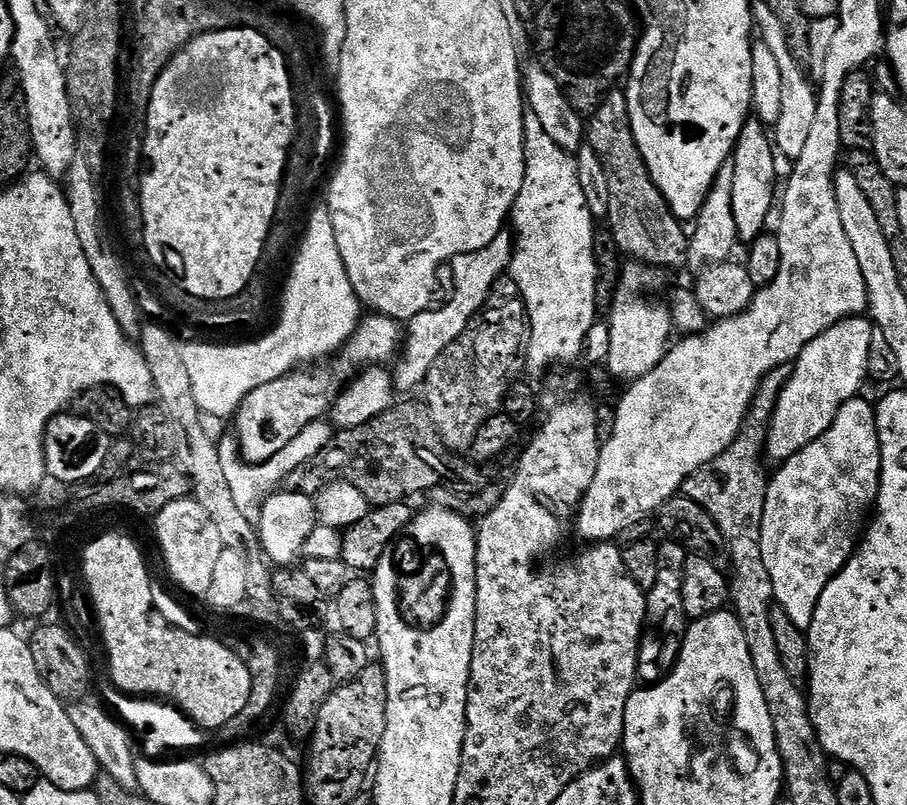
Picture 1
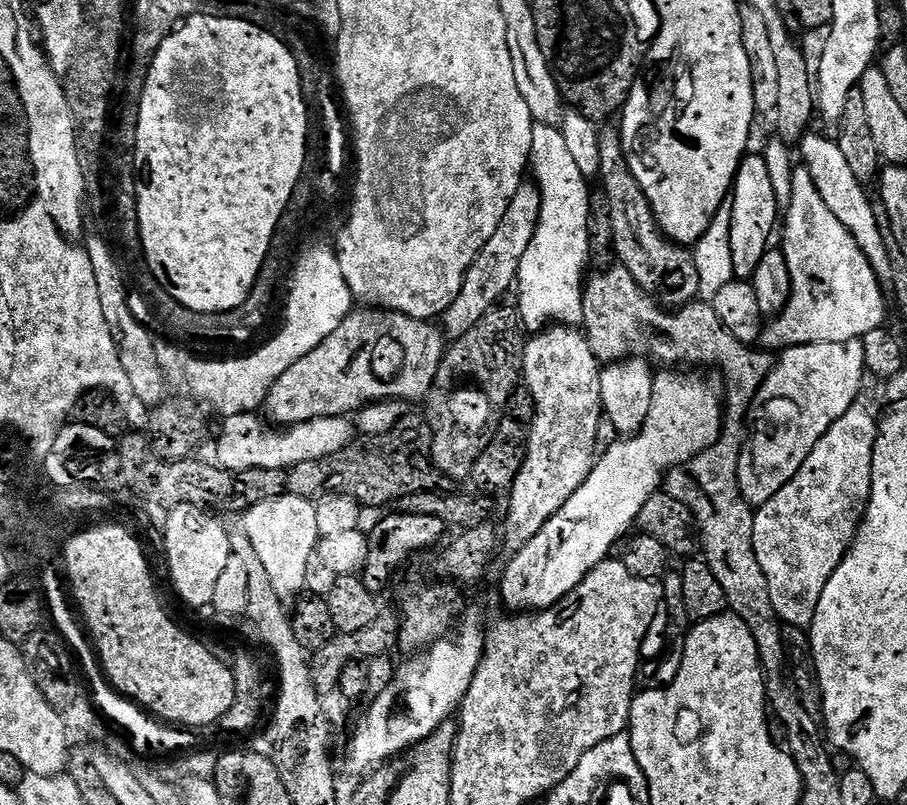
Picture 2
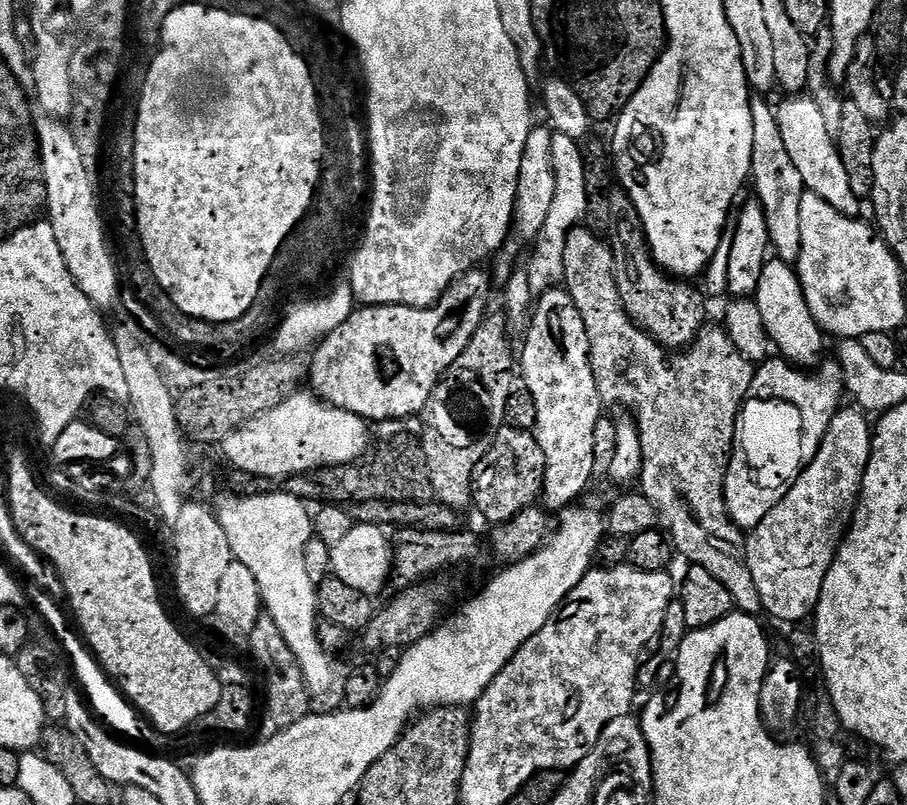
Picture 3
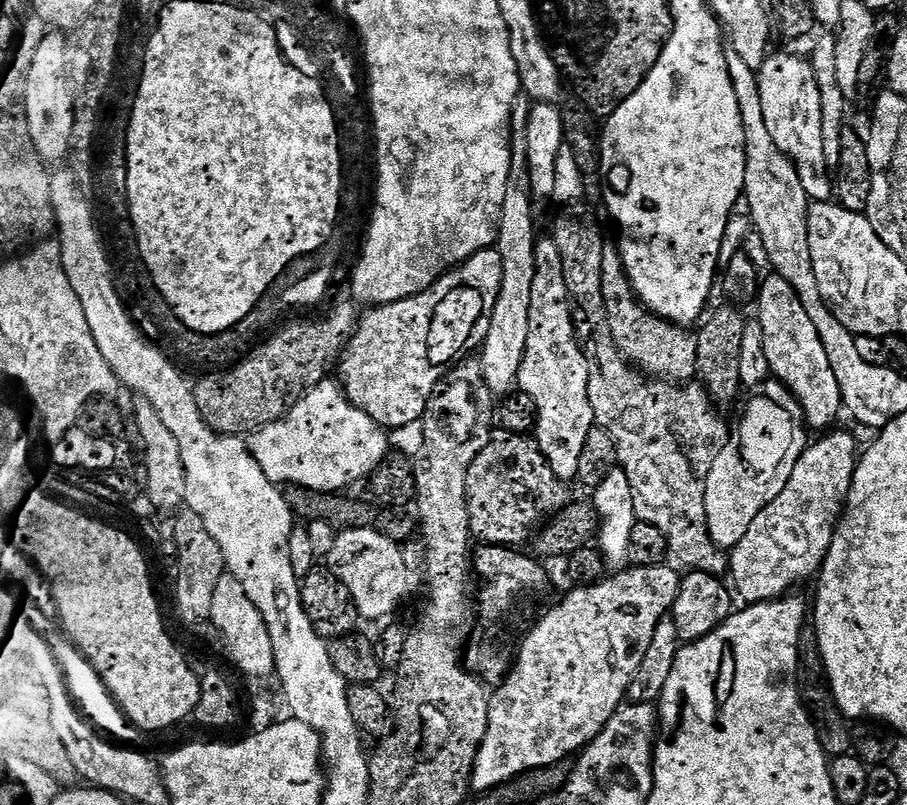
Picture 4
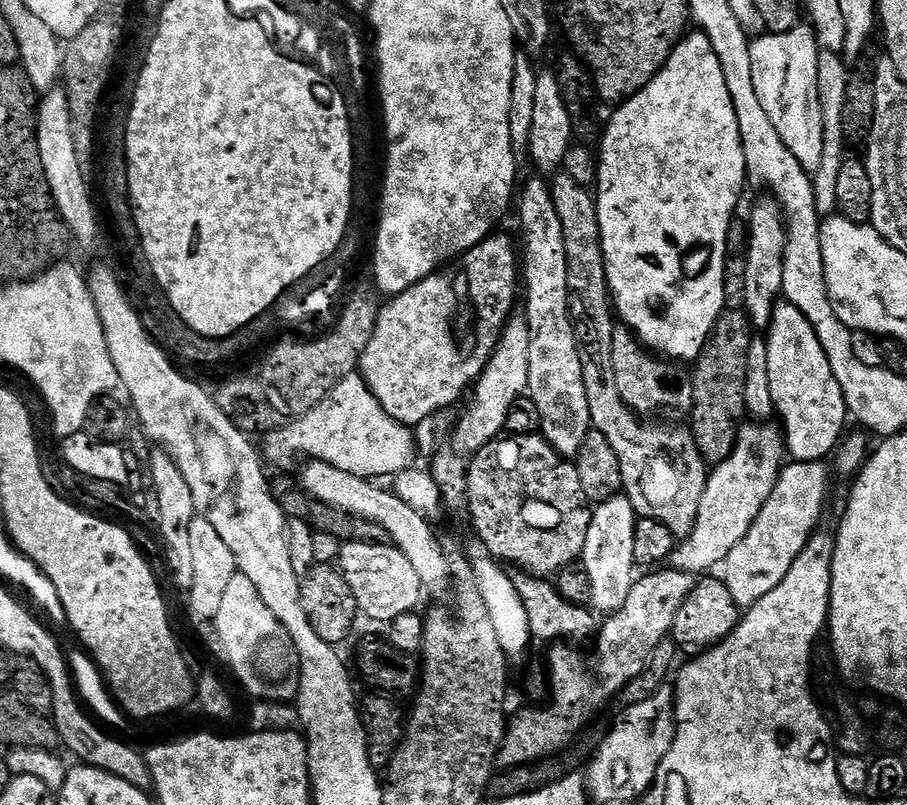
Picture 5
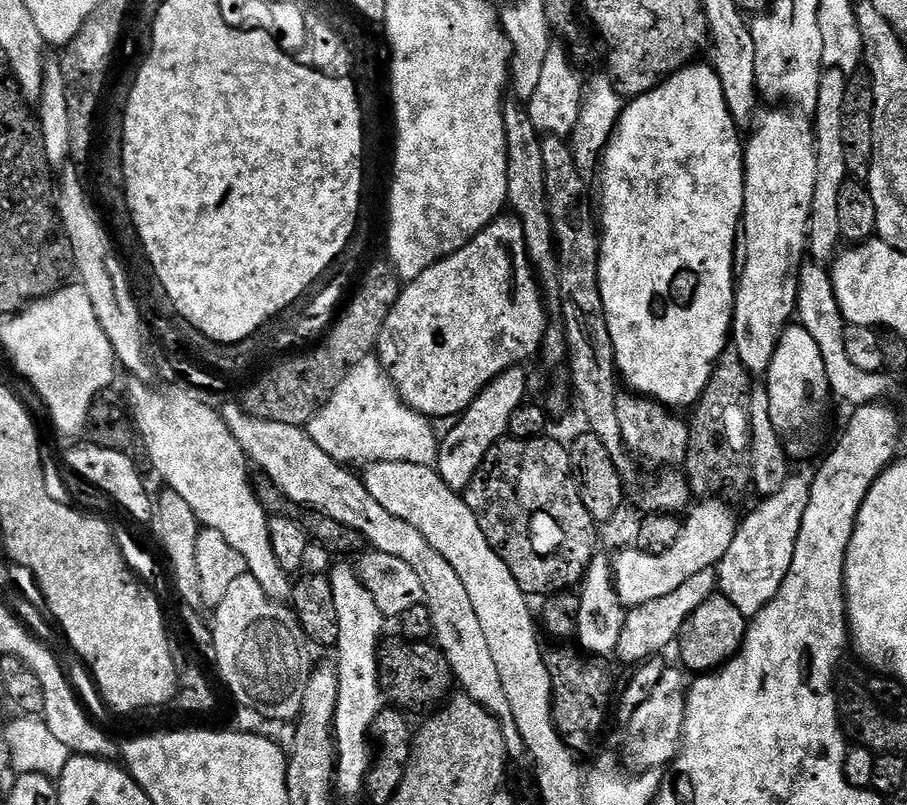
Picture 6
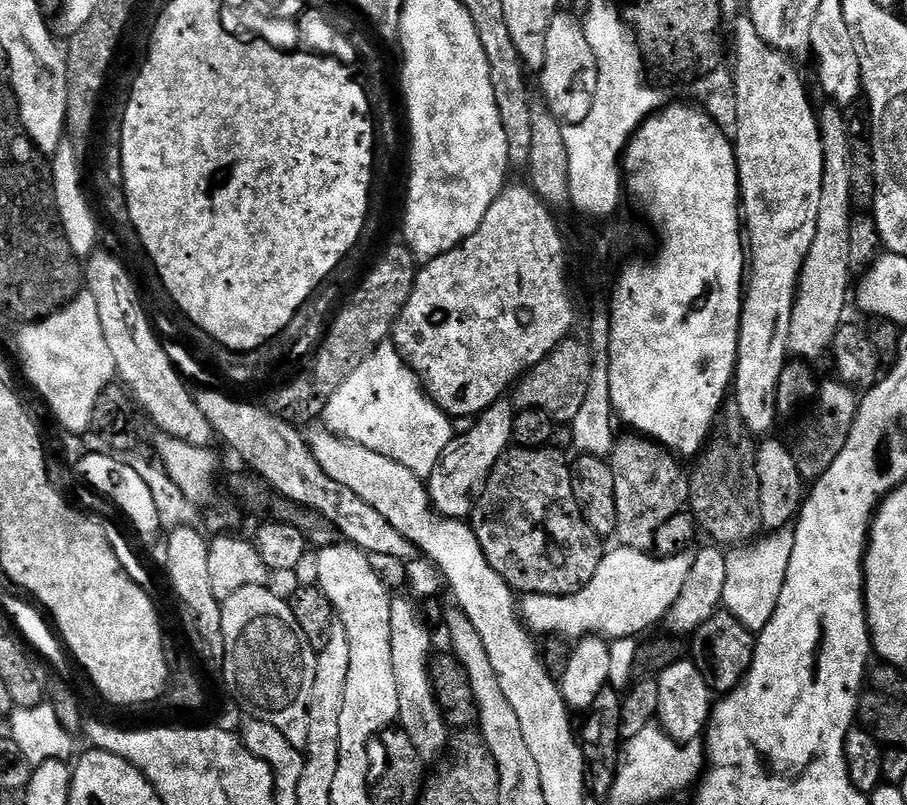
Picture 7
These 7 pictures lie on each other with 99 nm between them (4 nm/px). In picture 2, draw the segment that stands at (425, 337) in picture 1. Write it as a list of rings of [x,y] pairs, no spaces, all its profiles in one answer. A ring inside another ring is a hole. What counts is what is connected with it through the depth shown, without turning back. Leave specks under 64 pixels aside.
[[[532,182],[520,184],[518,190],[514,190],[514,198],[510,198],[510,206],[506,206],[506,214],[502,214],[502,222],[498,222],[498,230],[494,230],[490,242],[482,246],[482,250],[468,267],[458,298],[454,298],[452,305],[443,314],[442,331],[445,337],[453,341],[461,340],[484,315],[503,301],[500,299],[511,288],[513,291],[520,275],[522,254],[530,250],[530,242],[534,238],[534,230],[538,226],[538,218],[541,214],[540,189]]]

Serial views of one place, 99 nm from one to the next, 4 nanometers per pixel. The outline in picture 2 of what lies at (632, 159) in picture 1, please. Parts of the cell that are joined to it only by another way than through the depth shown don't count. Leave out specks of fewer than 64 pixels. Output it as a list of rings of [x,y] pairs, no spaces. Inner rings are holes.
[[[605,127],[600,134],[602,150],[602,166],[598,177],[602,182],[602,190],[610,202],[610,222],[614,222],[614,246],[616,260],[630,274],[634,274],[634,282],[642,286],[642,290],[653,296],[657,302],[673,309],[683,304],[693,303],[699,297],[698,266],[694,262],[692,252],[687,247],[675,244],[660,231],[660,223],[656,221],[654,210],[642,190],[638,186],[638,178],[630,170],[626,162],[624,147],[620,141],[620,133],[615,127]]]

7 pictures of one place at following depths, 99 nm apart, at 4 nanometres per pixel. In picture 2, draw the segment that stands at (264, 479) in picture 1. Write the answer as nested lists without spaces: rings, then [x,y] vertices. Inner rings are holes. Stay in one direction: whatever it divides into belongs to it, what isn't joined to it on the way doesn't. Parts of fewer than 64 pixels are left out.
[[[251,412],[223,417],[222,423],[224,425],[220,428],[220,441],[216,444],[216,457],[214,457],[215,463],[219,467],[225,468],[227,472],[241,472],[242,470],[250,470],[251,468],[265,468],[266,470],[283,468],[287,470],[293,468],[298,462],[310,462],[323,456],[338,454],[347,444],[352,443],[354,439],[353,421],[342,416],[318,418],[305,424],[293,424],[285,427],[283,430],[276,426],[264,428],[265,421],[263,419],[260,421],[258,417],[259,415]]]

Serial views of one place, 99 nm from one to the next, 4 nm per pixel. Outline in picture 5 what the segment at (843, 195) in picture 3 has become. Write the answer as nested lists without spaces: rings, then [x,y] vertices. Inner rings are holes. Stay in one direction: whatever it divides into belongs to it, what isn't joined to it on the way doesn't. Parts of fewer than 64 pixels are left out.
[[[804,22],[789,32],[755,37],[750,50],[758,102],[762,102],[762,110],[766,110],[774,130],[778,130],[778,138],[786,142],[786,150],[798,158],[802,170],[809,174],[816,173],[822,163],[823,118],[818,98],[818,60],[821,51],[816,43],[815,31]]]

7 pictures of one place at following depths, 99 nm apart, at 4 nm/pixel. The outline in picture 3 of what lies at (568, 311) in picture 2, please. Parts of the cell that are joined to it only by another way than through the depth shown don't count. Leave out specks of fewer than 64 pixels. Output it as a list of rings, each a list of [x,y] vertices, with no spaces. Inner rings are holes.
[[[552,133],[550,154],[554,158],[554,203],[546,217],[546,226],[536,235],[532,257],[526,263],[529,282],[533,293],[547,292],[555,288],[564,278],[564,259],[566,258],[566,238],[570,230],[576,228],[588,215],[586,210],[586,170],[581,145],[566,134]]]

